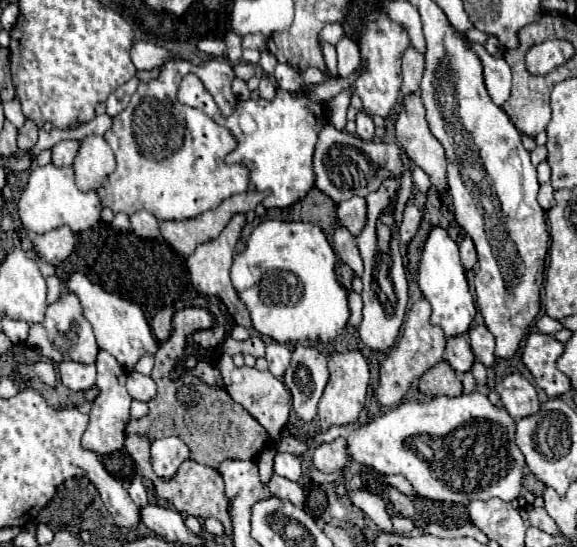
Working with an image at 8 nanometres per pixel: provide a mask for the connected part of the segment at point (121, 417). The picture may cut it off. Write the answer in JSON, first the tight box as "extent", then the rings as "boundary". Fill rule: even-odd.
{"extent":[81,349,131,455],"boundary":[[[101,349],[99,357],[97,357],[97,387],[101,393],[91,403],[89,425],[87,425],[83,439],[81,439],[81,445],[85,449],[107,455],[107,453],[115,453],[123,447],[125,425],[129,421],[129,407],[131,407],[131,397],[125,389],[125,379],[127,379],[127,369],[121,367],[111,353]]]}

